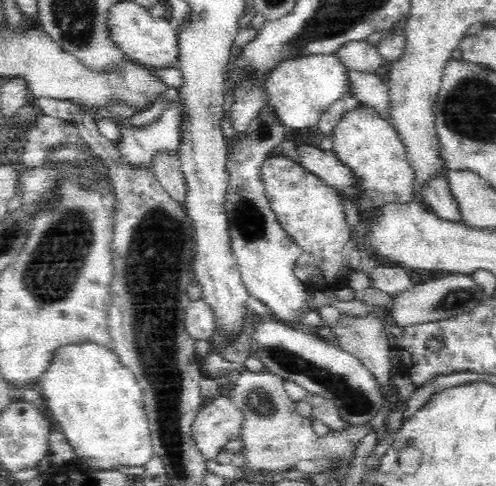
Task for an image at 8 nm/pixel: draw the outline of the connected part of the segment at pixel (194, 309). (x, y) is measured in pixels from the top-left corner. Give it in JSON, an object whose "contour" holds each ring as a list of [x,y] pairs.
{"contour":[[[201,298],[190,302],[186,310],[185,325],[190,337],[211,341],[216,331],[216,320],[210,305]]]}

